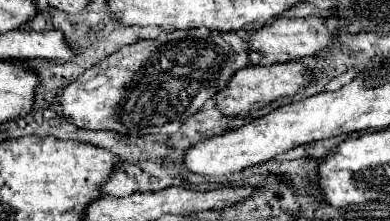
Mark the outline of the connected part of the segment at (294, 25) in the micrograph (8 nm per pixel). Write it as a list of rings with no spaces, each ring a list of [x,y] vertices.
[[[279,17],[271,25],[265,25],[263,29],[257,29],[253,35],[249,35],[247,39],[249,61],[253,65],[273,65],[273,63],[283,63],[283,61],[293,61],[297,57],[317,55],[331,41],[335,41],[335,35],[323,25],[323,19],[319,17],[307,17],[307,19]]]

